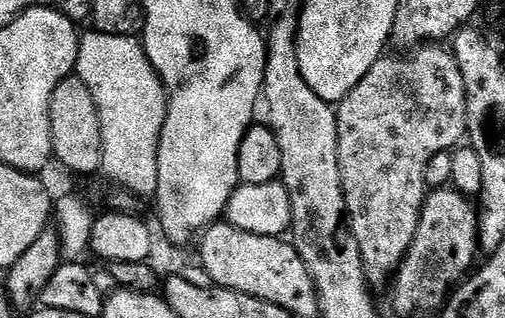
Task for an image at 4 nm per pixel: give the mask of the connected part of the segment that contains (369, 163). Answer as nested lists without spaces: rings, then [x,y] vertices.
[[[422,44],[406,54],[409,55],[401,59],[382,56],[371,72],[367,72],[367,76],[363,76],[363,80],[359,80],[359,84],[355,84],[355,88],[351,88],[336,107],[347,230],[355,244],[359,244],[365,280],[373,288],[390,285],[405,253],[411,248],[427,193],[427,164],[431,164],[435,156],[460,147],[467,134],[467,94],[452,53],[441,44]]]

